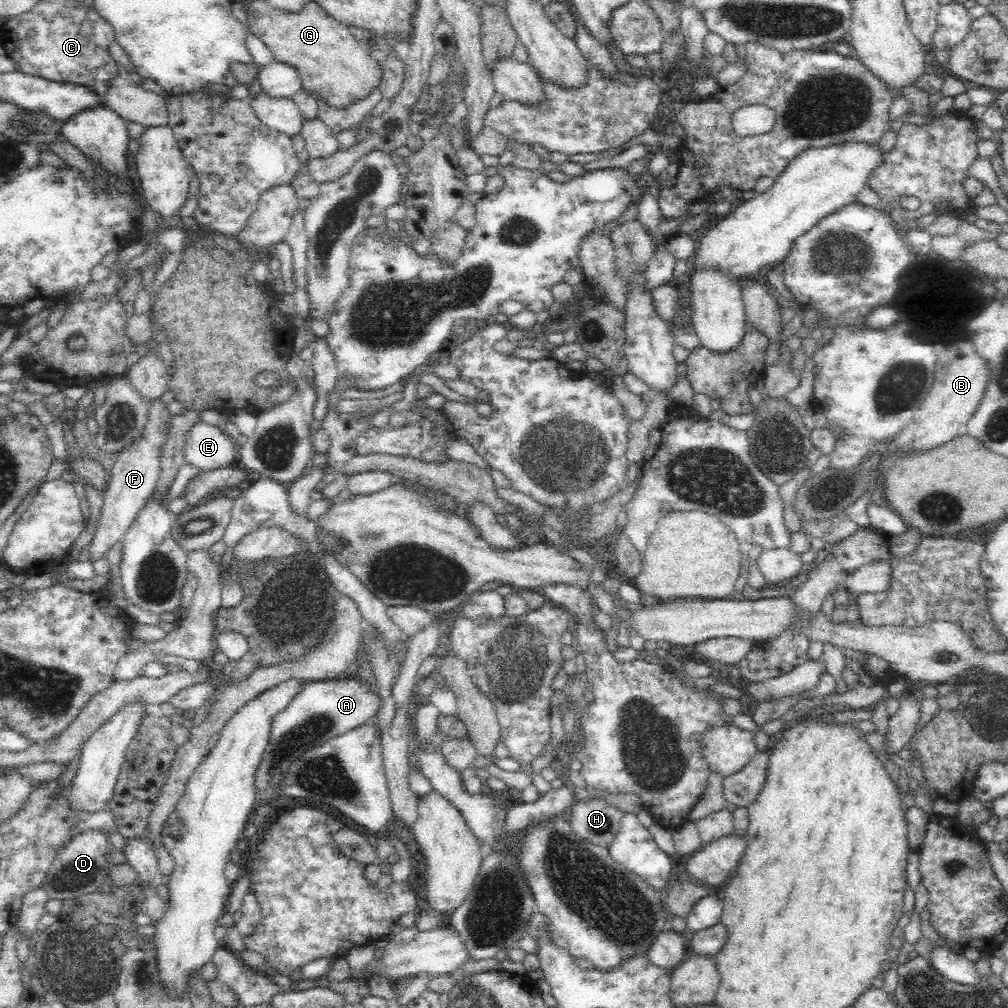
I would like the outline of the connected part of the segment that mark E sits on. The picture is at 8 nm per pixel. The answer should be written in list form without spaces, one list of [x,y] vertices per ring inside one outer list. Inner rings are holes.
[[[198,422],[190,428],[185,443],[185,463],[202,471],[227,467],[238,457],[239,443],[231,439],[223,426]]]

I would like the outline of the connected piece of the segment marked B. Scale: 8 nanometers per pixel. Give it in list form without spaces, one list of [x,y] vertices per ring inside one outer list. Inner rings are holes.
[[[962,340],[960,344],[950,347],[937,346],[934,354],[936,360],[933,388],[930,388],[929,396],[920,404],[914,416],[914,424],[908,423],[902,433],[892,438],[890,449],[894,451],[926,451],[963,436],[967,423],[974,416],[974,412],[977,412],[986,394],[990,382],[990,367],[985,358],[976,352],[971,340]]]

